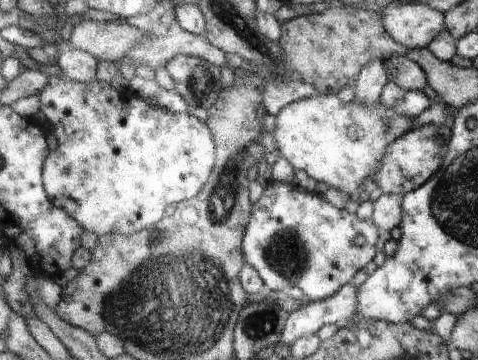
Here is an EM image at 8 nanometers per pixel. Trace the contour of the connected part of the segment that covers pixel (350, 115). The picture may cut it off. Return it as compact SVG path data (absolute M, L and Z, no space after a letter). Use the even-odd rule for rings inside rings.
M320 94L296 100L290 106L282 108L275 114L275 118L276 126L272 130L272 136L276 142L278 155L286 158L296 171L303 170L316 182L324 182L329 188L338 189L350 197L363 184L369 185L369 189L374 187L374 176L378 174L390 144L401 139L406 132L410 132L416 122L416 118L397 114L382 102L378 102L376 108L366 108L364 104L356 104L355 99L344 103L338 94Z

